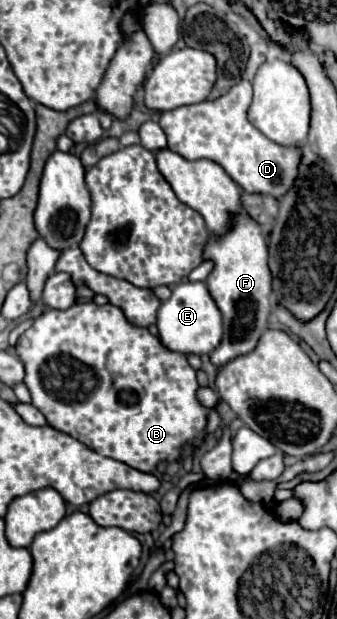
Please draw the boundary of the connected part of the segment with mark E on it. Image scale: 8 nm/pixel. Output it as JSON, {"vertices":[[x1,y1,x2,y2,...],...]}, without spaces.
{"vertices":[[204,282,176,284,172,296,166,302,162,302,158,310,156,326,162,344,174,352,182,352,184,356,210,354,214,348,218,348,222,340,222,316]]}

